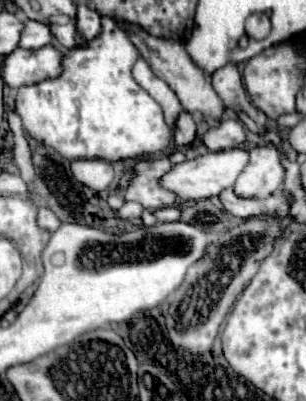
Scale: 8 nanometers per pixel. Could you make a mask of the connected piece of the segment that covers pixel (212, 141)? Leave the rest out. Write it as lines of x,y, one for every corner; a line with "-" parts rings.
223,116
217,124
209,126
205,134
201,136
201,142
207,150
217,152
217,150
229,150
239,146
245,140
245,130
243,124
235,118

